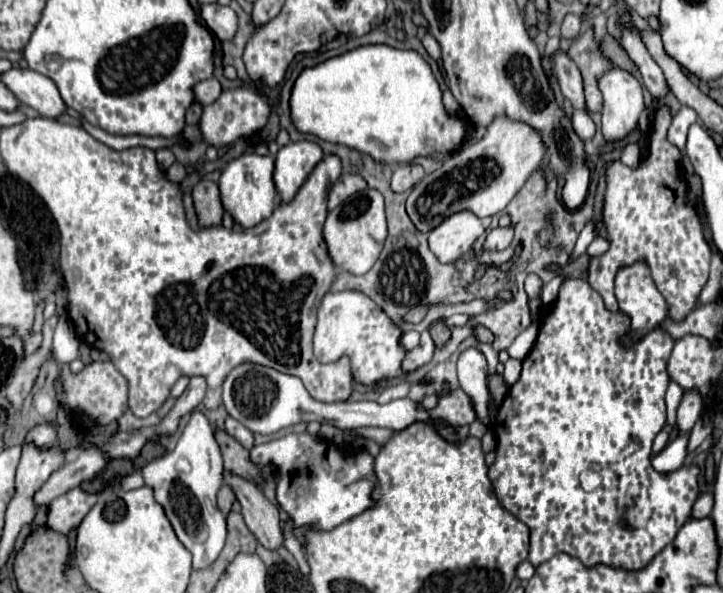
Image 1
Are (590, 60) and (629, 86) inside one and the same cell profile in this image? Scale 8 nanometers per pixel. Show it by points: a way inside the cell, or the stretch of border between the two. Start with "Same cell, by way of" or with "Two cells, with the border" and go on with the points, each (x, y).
Two cells, with the border (601, 112), (604, 107), (604, 99), (598, 82), (614, 66)

